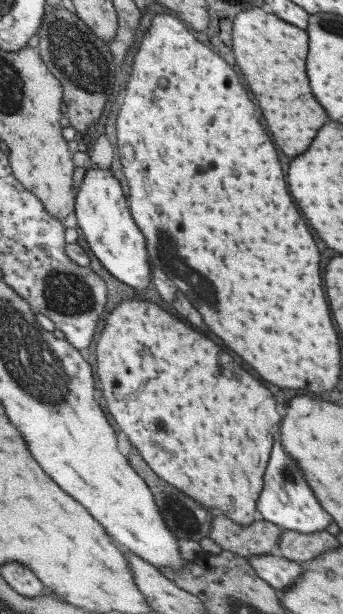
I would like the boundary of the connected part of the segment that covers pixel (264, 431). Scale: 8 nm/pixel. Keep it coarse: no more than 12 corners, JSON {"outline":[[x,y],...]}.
{"outline":[[151,301],[94,351],[115,425],[163,481],[242,526],[271,393]]}

